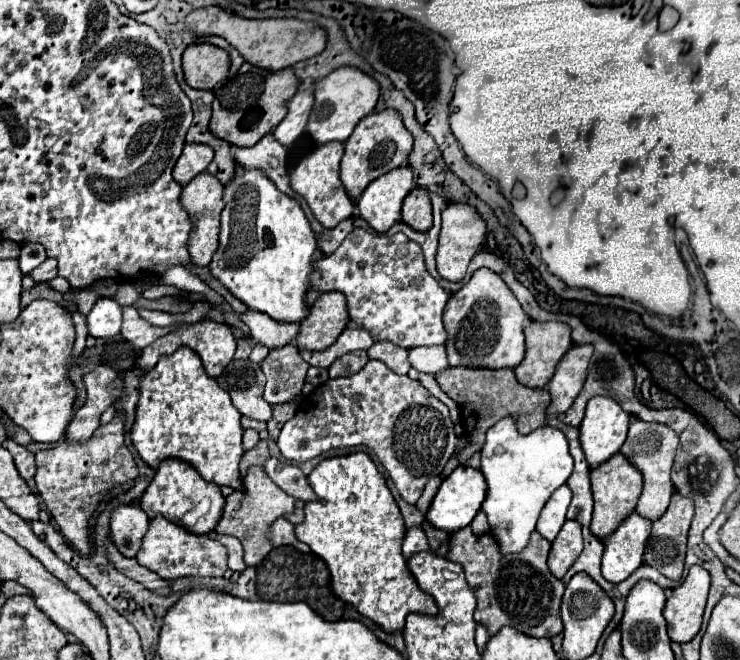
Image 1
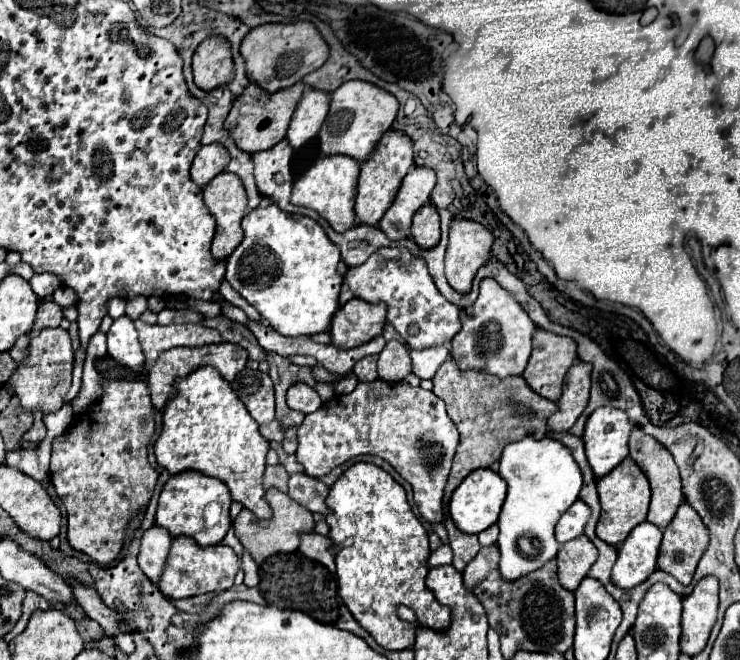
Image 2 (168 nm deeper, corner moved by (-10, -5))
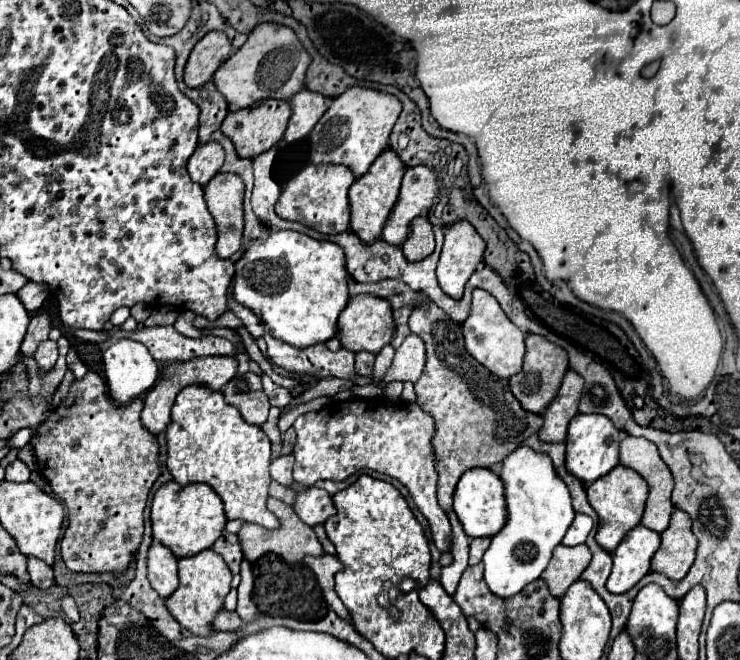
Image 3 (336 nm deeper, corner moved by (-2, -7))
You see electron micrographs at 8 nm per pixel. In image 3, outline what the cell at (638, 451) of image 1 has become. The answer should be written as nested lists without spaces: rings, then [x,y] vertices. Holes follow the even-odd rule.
[[[626,435],[620,443],[620,465],[628,467],[628,469],[634,469],[646,483],[648,483],[648,501],[646,501],[646,511],[644,511],[644,517],[642,517],[642,525],[656,531],[656,533],[662,533],[668,523],[670,523],[670,515],[674,511],[674,505],[670,501],[670,493],[672,493],[672,487],[674,487],[674,479],[672,479],[672,473],[668,469],[668,465],[662,461],[660,453],[658,453],[658,447],[642,437],[630,437]]]

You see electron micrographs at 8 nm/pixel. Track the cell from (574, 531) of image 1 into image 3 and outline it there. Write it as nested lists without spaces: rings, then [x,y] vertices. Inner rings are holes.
[[[558,545],[552,553],[548,567],[540,577],[546,581],[550,593],[560,599],[566,593],[566,589],[574,581],[578,581],[582,571],[590,565],[590,557],[592,555],[586,545],[576,545],[576,547]]]

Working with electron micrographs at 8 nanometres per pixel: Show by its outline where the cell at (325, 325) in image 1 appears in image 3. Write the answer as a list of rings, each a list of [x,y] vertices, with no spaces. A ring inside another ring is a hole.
[[[356,295],[350,299],[350,303],[346,305],[346,309],[340,313],[338,319],[340,325],[340,343],[344,349],[358,353],[358,351],[370,351],[370,353],[378,353],[384,345],[388,345],[394,339],[396,333],[396,325],[394,325],[394,317],[392,317],[392,305],[388,299],[376,297],[376,295]]]

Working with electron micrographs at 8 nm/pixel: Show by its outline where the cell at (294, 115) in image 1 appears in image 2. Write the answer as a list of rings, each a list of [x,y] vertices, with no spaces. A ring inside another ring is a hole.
[[[306,89],[292,115],[286,141],[298,149],[320,131],[330,107],[330,95],[316,89]]]

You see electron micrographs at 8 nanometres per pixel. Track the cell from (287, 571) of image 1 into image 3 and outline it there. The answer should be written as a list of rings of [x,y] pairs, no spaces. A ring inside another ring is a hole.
[[[264,555],[252,563],[254,573],[254,603],[260,613],[270,617],[292,617],[298,621],[318,621],[328,613],[328,603],[318,587],[318,581],[310,567],[304,563],[290,565],[278,555]]]

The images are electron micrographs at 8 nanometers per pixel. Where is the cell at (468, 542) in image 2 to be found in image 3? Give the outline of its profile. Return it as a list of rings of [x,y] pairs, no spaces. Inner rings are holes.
[[[424,303],[416,307],[408,321],[412,333],[416,333],[424,345],[426,345],[426,365],[422,371],[422,377],[414,383],[416,391],[416,403],[434,419],[434,455],[436,455],[436,469],[438,469],[438,503],[444,511],[452,507],[452,495],[456,489],[456,483],[460,475],[472,467],[490,467],[494,463],[500,463],[518,447],[526,437],[538,433],[542,427],[542,417],[528,413],[520,407],[516,397],[512,395],[508,381],[496,377],[486,367],[482,367],[464,347],[462,339],[462,327],[454,323],[438,305]]]

